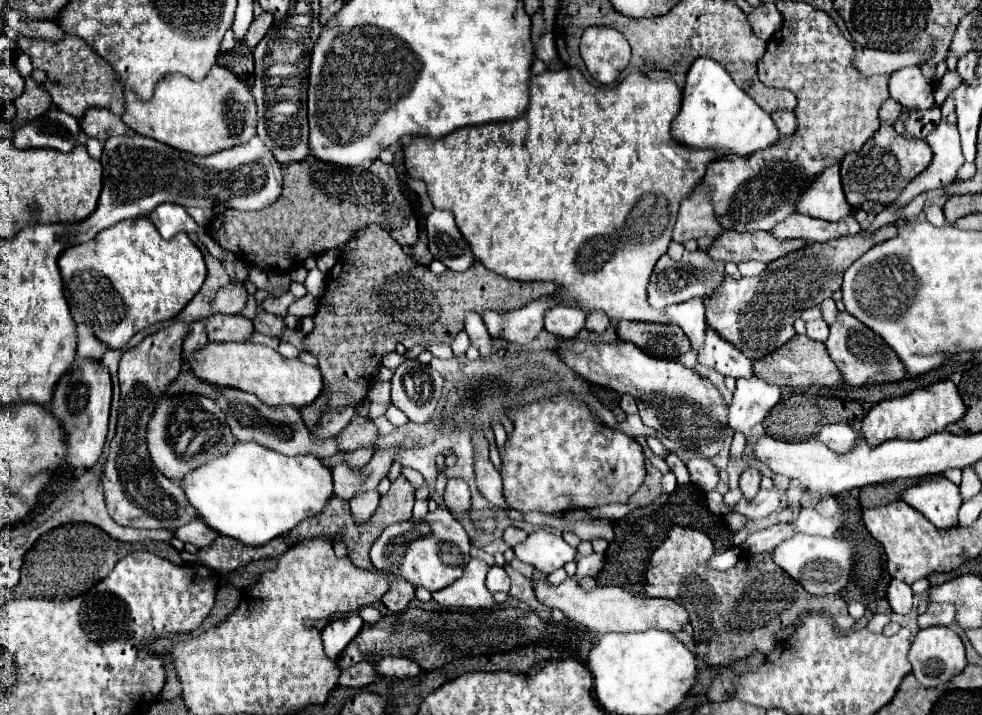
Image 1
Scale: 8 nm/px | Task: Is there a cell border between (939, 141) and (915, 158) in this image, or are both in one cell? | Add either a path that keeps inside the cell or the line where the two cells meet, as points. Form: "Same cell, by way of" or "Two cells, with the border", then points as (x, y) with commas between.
Two cells, with the border (893, 205), (898, 196), (908, 187), (908, 184), (916, 176), (924, 172), (930, 165), (930, 162), (932, 162), (933, 152), (926, 139)

